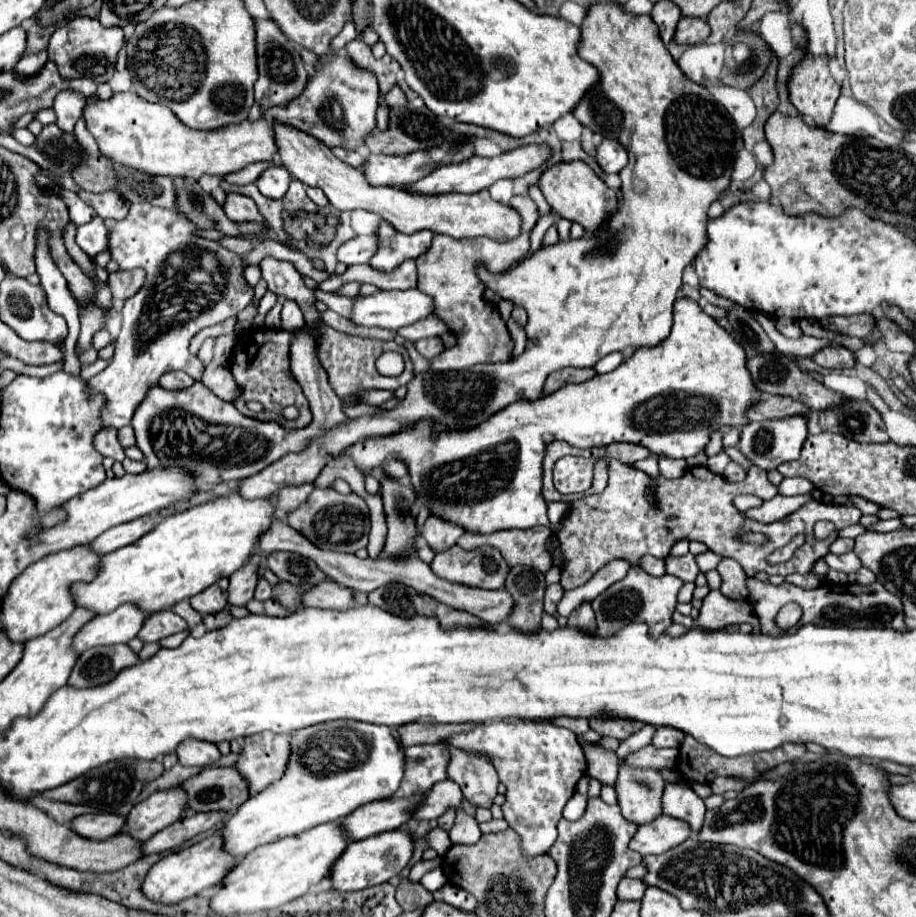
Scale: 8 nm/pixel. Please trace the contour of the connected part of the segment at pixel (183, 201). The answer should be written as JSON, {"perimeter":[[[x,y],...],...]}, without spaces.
{"perimeter":[[[185,182],[183,186],[175,186],[175,206],[177,210],[193,222],[199,230],[219,230],[225,236],[257,236],[267,240],[267,228],[257,222],[231,222],[223,208],[213,200],[211,194],[203,192],[197,182]]]}

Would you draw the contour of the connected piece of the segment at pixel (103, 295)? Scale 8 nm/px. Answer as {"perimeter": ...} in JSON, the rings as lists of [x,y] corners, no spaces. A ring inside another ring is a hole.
{"perimeter":[[[95,278],[93,282],[95,282],[95,286],[97,286],[97,298],[95,298],[93,304],[101,304],[101,306],[107,308],[107,306],[111,304],[111,290],[109,290],[109,286],[103,284],[103,282],[99,282],[97,278]]]}

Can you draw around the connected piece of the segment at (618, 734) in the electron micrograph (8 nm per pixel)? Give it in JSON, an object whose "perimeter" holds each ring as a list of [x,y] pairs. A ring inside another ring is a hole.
{"perimeter":[[[589,722],[589,726],[601,736],[613,736],[619,742],[623,742],[625,738],[629,738],[631,734],[643,728],[643,726],[637,726],[637,722]]]}

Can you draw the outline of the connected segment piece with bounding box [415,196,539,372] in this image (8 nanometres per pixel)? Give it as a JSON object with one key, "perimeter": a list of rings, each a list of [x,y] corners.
{"perimeter":[[[513,196],[509,206],[513,210],[519,212],[521,216],[521,234],[513,240],[505,240],[505,242],[497,242],[493,238],[463,238],[463,240],[453,240],[453,238],[445,238],[441,234],[433,236],[433,244],[427,250],[427,254],[423,254],[421,258],[417,258],[417,290],[421,290],[423,294],[433,298],[433,312],[439,320],[445,322],[445,326],[449,328],[449,332],[453,332],[457,336],[457,344],[449,350],[443,350],[437,358],[429,360],[429,366],[435,372],[445,372],[445,370],[463,370],[475,364],[485,364],[485,362],[507,362],[507,358],[513,358],[513,338],[505,326],[505,320],[501,318],[497,306],[493,306],[491,302],[487,302],[483,298],[483,292],[487,286],[481,284],[481,278],[477,276],[477,266],[485,266],[489,272],[503,272],[505,268],[509,268],[515,260],[519,260],[521,256],[525,256],[529,252],[529,234],[533,230],[533,226],[539,220],[539,212],[537,212],[537,204],[529,198],[529,196]]]}

